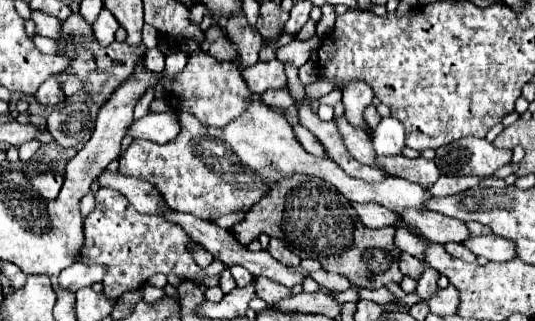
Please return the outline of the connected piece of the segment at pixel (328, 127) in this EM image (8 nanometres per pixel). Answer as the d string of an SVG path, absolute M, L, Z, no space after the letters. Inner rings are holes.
M305 99L305 103L299 107L299 123L303 127L307 127L323 145L325 153L329 159L333 159L345 173L355 175L363 181L381 181L385 179L385 175L381 175L381 171L377 171L375 167L367 167L357 163L357 159L353 159L353 155L347 151L341 133L337 129L337 123L333 121L321 121L309 107L309 101Z

